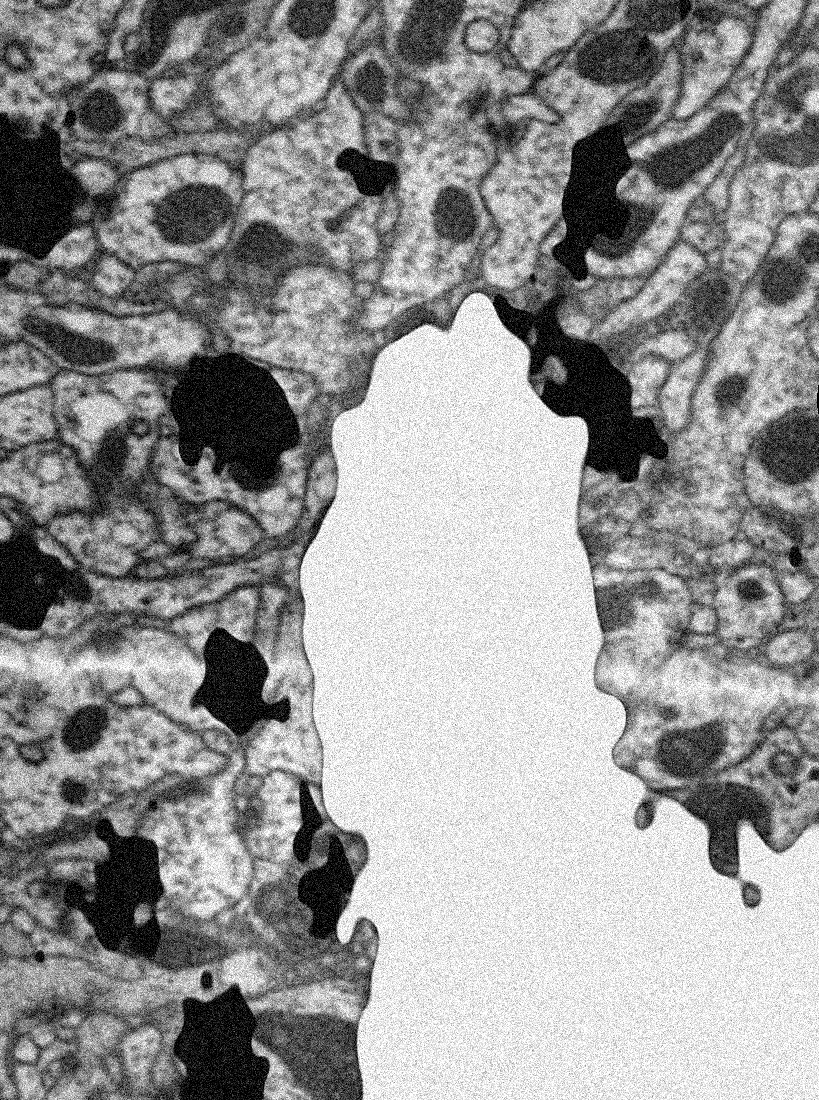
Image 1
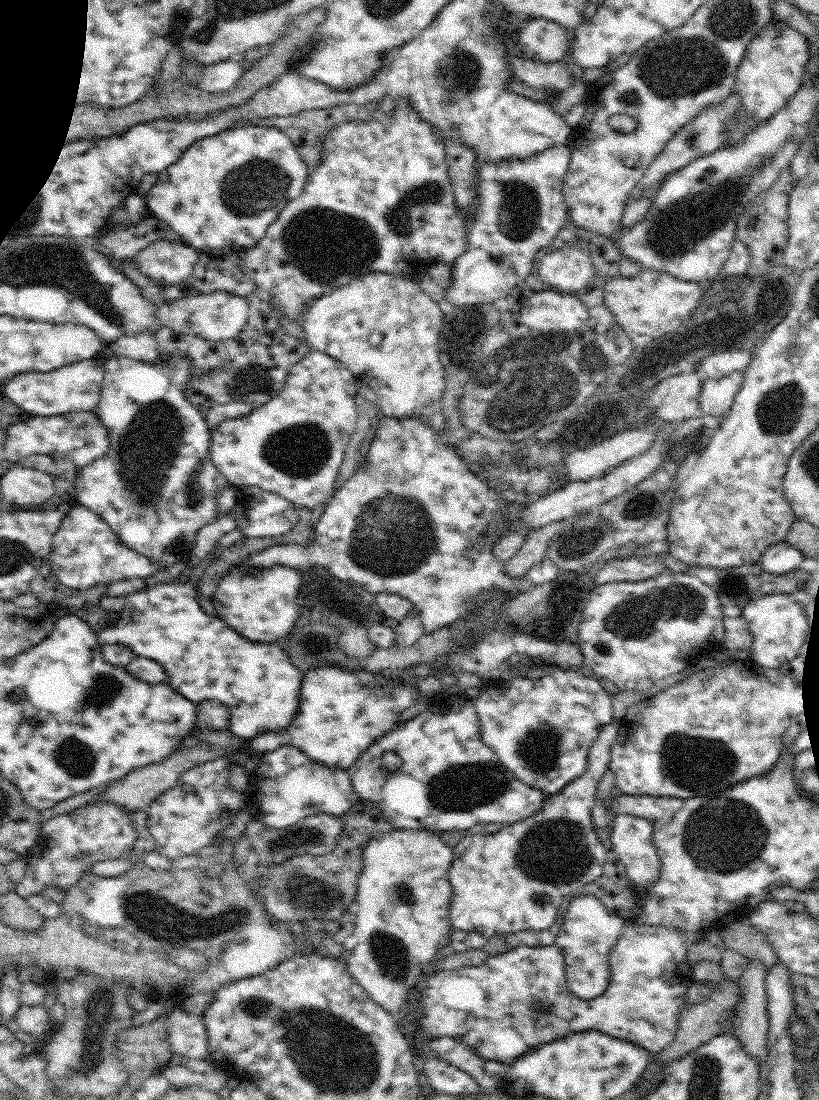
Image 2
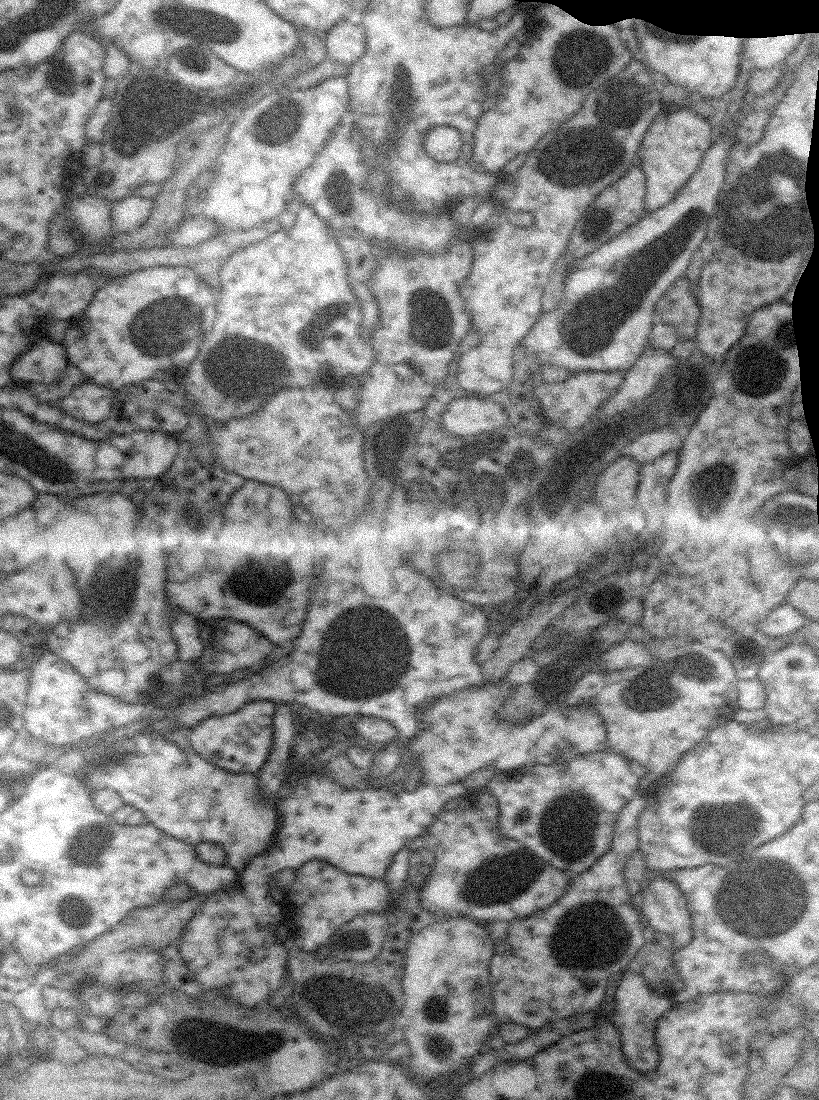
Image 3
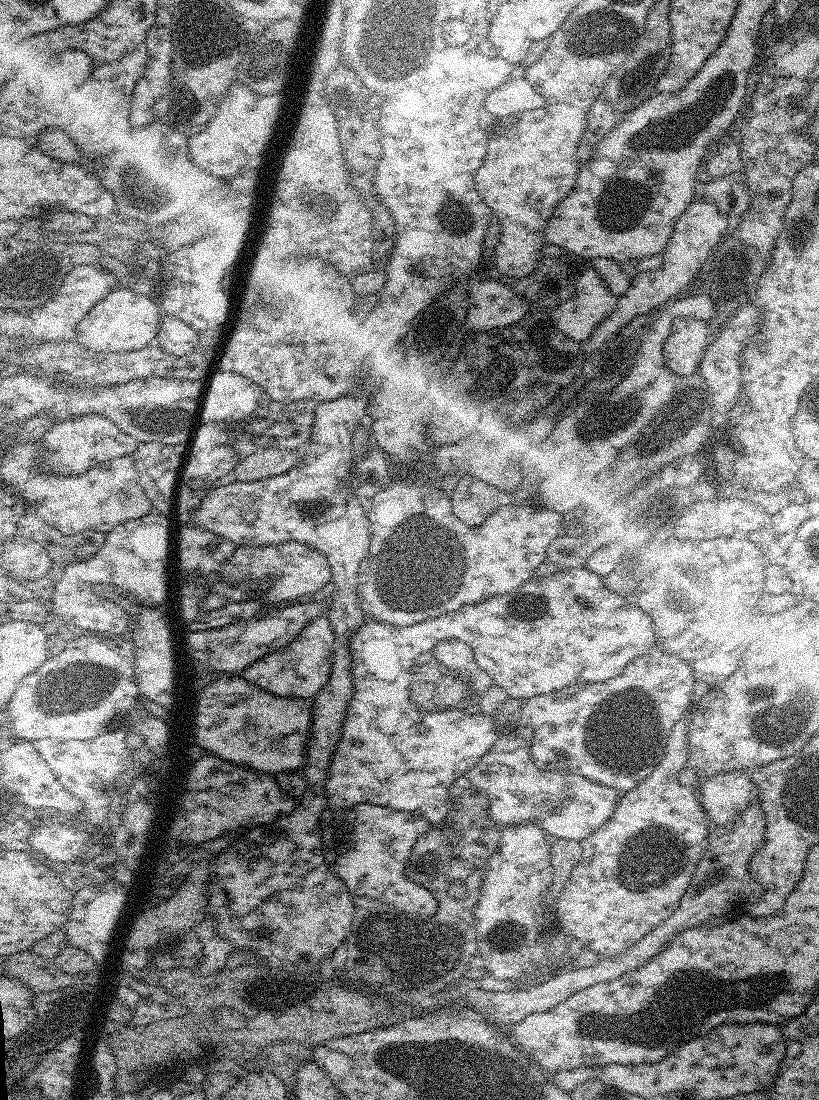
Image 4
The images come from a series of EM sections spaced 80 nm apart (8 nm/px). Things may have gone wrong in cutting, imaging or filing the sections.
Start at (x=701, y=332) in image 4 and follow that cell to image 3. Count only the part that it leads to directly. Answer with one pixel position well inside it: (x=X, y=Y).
(x=616, y=487)

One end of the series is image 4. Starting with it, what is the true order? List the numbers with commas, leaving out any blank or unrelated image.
4, 1, 3, 2

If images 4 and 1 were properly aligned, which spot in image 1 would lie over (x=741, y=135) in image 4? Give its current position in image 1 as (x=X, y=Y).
(x=738, y=176)

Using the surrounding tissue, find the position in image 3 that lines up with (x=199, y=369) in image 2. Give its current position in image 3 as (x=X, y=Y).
(x=131, y=511)

